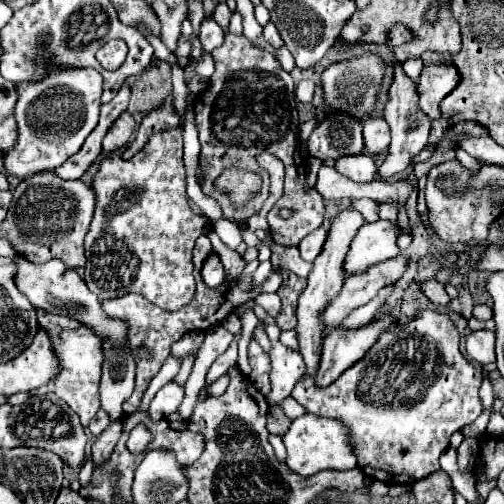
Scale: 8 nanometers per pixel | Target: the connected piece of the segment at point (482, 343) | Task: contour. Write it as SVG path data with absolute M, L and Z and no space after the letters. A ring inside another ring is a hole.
M489 329L473 331L467 337L467 353L473 361L485 365L495 361L495 333Z

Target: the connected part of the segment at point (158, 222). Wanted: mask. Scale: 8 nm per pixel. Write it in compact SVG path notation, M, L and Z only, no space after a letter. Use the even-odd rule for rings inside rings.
M179 127L157 133L149 139L133 159L125 161L119 155L109 155L101 161L93 181L97 193L97 209L91 221L91 229L85 237L85 283L99 299L121 297L125 293L141 293L151 303L165 311L175 311L187 305L195 293L191 251L195 239L209 231L209 221L191 213L185 191L185 167L183 167L183 133Z

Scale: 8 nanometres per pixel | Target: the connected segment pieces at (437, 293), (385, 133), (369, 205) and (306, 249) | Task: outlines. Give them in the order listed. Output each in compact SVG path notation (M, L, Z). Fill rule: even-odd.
M435 279L421 281L421 283L419 283L419 287L421 287L421 293L423 293L423 295L425 295L431 303L437 303L437 305L447 305L447 303L451 301L451 297L447 295L445 287L443 287L439 281L435 281Z
M367 117L363 121L363 137L365 137L365 151L377 155L389 147L389 125L381 117Z
M354 199L352 201L352 207L360 212L365 221L368 223L376 222L379 220L378 204L371 199Z
M319 227L319 229L315 229L313 233L309 233L309 235L299 243L301 257L313 261L313 259L321 253L323 243L325 243L325 239L327 239L327 233L329 233L329 231L327 231L325 227Z

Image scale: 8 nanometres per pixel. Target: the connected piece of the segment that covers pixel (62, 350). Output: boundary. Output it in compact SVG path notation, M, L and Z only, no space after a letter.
M35 309L35 311L37 311L39 327L49 333L49 339L53 345L53 355L57 355L57 359L59 359L59 375L53 381L45 383L45 387L41 385L39 389L29 391L29 395L31 393L35 393L35 395L57 393L57 397L61 397L79 415L81 425L86 429L101 408L99 397L101 361L103 361L101 341L95 337L95 333L89 327L81 325L79 321L73 321L71 317L45 313L43 309Z

